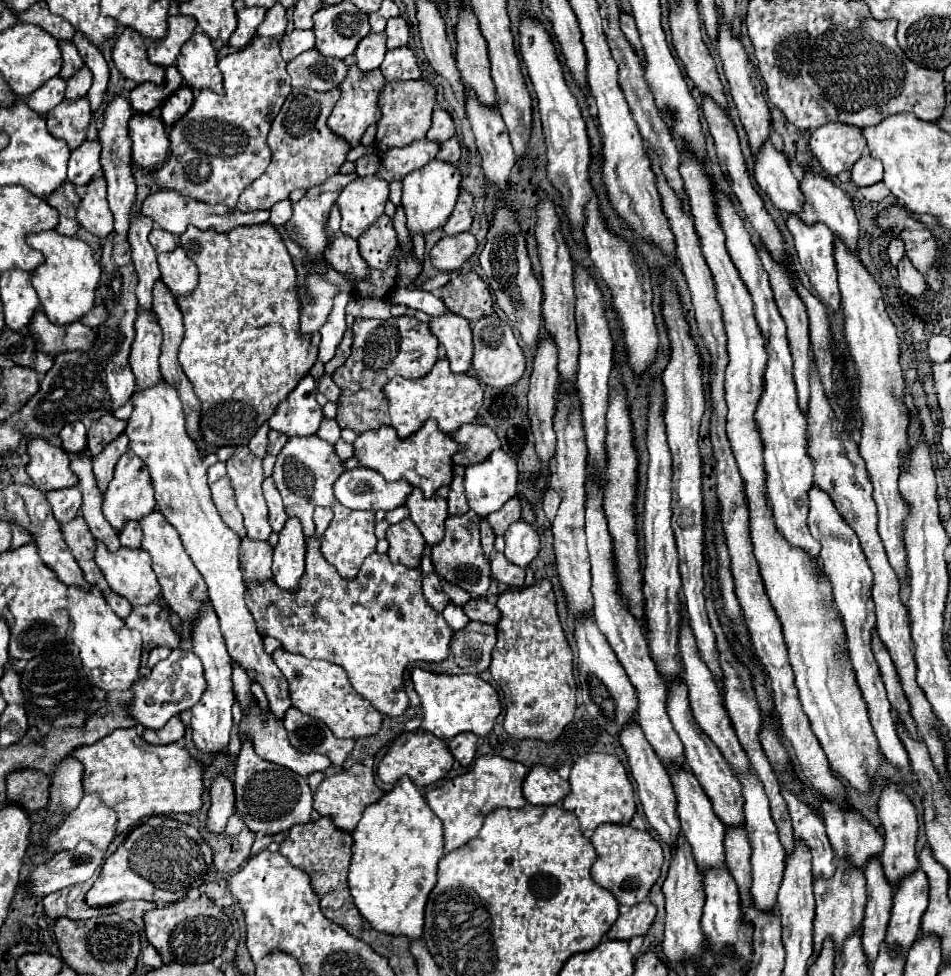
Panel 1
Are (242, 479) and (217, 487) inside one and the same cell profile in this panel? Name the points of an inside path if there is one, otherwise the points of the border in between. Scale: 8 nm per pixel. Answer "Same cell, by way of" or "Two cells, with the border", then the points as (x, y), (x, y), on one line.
Two cells, with the border (226, 474), (232, 481), (232, 486), (236, 497), (236, 504), (239, 508), (239, 511), (242, 513), (244, 519), (246, 536)

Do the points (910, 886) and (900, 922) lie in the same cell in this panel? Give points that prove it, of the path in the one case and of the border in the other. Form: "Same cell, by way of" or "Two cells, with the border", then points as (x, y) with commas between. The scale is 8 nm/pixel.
Same cell, by way of (906, 904)

